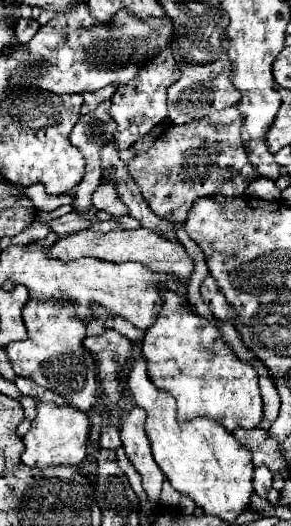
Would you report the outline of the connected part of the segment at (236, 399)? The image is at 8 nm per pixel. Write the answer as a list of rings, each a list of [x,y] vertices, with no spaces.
[[[163,291],[163,309],[159,311],[155,325],[145,331],[145,339],[141,345],[141,355],[147,359],[147,375],[153,381],[153,385],[161,391],[171,393],[177,399],[177,421],[185,423],[195,417],[207,417],[217,423],[221,423],[229,433],[237,427],[251,429],[257,427],[263,419],[263,401],[259,395],[257,375],[255,369],[251,369],[249,363],[241,361],[233,349],[225,343],[221,331],[217,325],[209,319],[199,319],[199,315],[177,299],[177,293]]]

